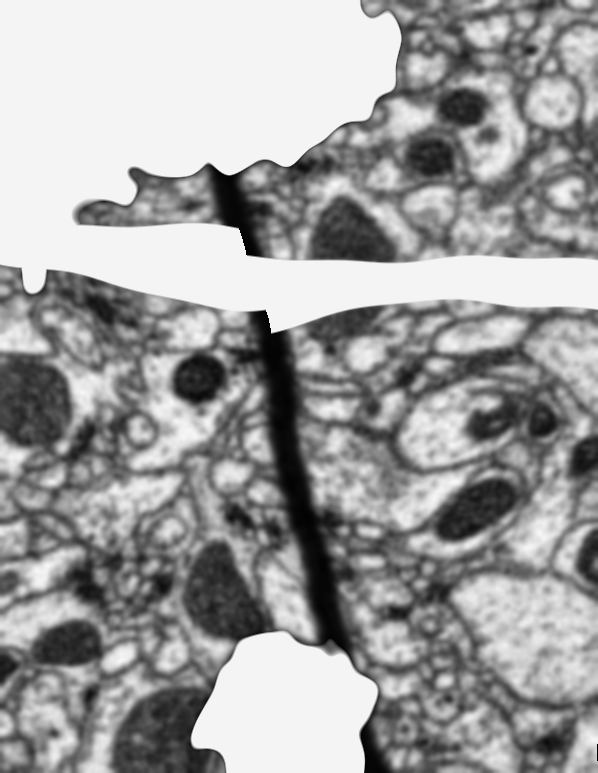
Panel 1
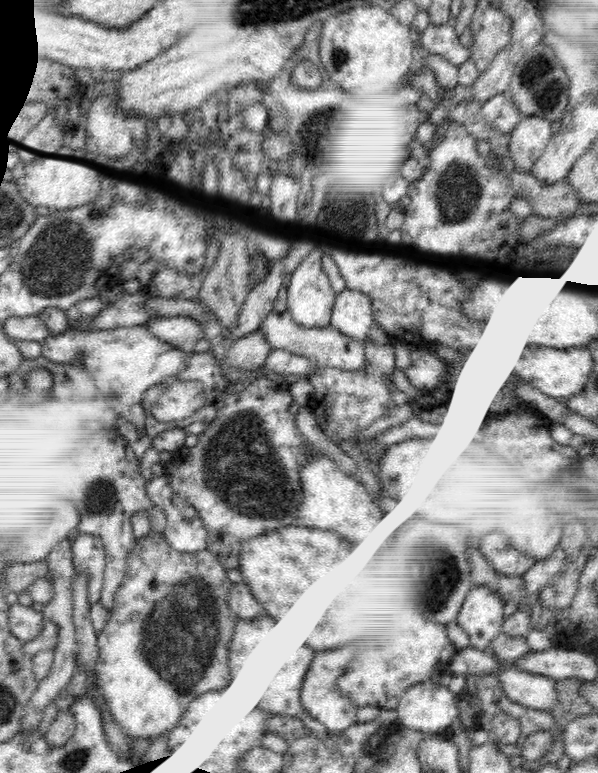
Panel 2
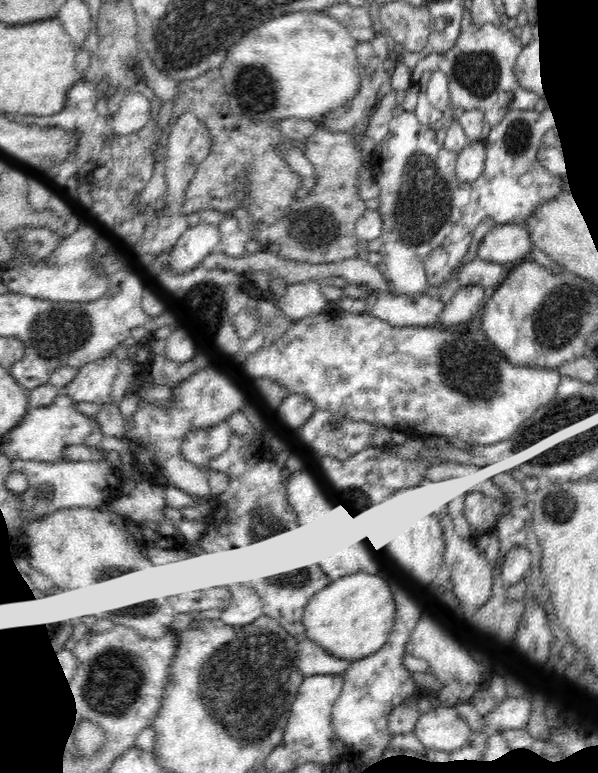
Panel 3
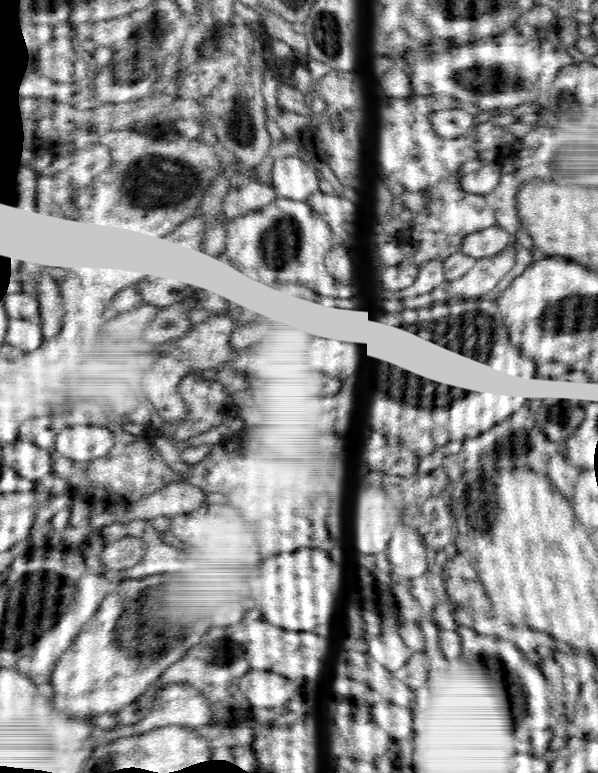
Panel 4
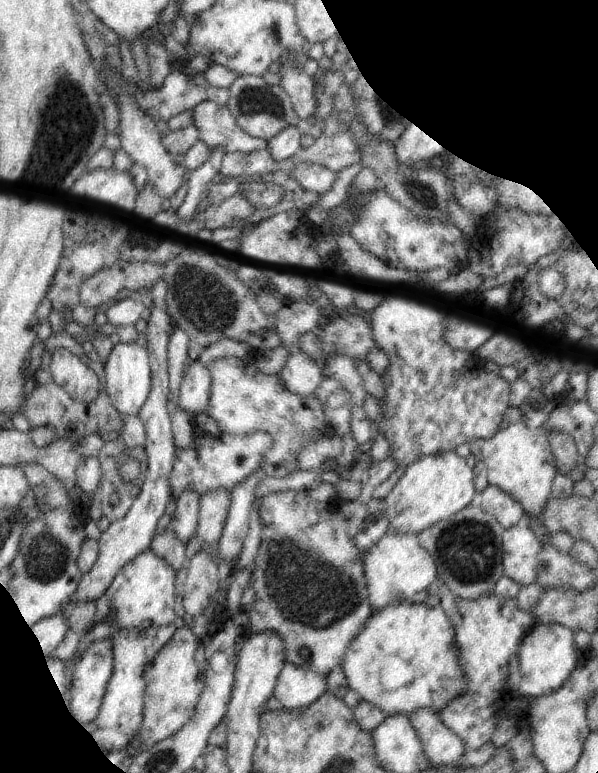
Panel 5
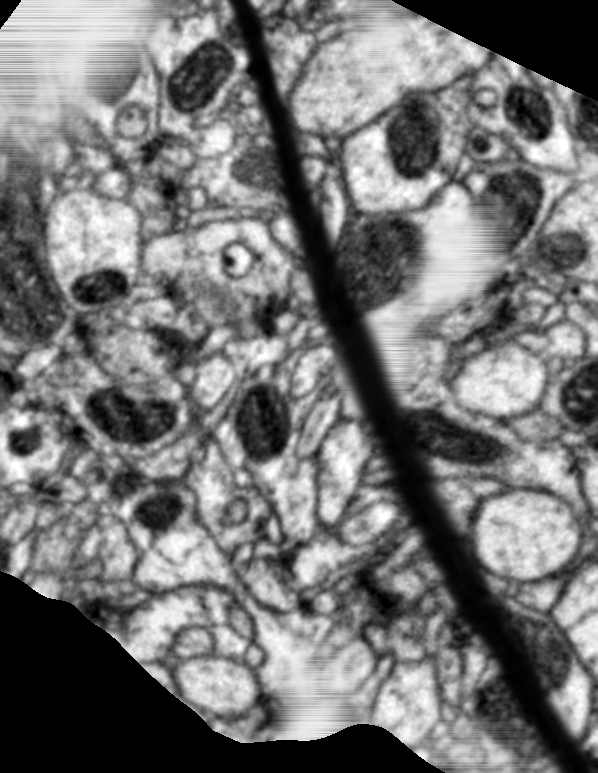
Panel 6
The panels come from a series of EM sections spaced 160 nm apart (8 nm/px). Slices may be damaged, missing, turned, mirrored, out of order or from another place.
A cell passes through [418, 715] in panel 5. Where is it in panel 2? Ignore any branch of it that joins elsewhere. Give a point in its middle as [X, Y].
[321, 696]

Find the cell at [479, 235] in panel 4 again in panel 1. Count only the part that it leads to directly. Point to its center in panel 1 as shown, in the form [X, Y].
[498, 334]

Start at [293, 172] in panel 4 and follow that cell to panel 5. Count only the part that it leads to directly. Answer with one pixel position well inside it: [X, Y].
[129, 373]

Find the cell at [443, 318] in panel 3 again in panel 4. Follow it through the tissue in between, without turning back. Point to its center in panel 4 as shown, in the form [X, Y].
[486, 274]

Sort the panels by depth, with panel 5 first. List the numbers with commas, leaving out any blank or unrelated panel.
5, 2, 1, 3, 6, 4

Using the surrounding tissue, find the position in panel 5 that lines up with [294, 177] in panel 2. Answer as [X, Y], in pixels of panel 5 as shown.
[124, 296]

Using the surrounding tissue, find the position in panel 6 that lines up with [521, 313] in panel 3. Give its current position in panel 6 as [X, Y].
[382, 184]

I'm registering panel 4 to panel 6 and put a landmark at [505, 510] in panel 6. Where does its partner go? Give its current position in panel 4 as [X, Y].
[310, 573]

